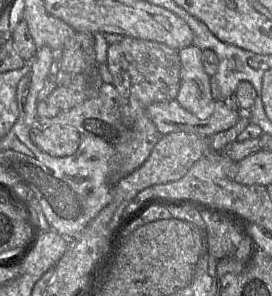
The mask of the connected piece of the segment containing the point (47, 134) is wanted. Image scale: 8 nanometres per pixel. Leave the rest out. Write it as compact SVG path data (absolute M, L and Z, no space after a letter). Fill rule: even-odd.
M52 125L41 131L35 145L52 157L66 157L78 150L80 142L81 135L75 128Z

